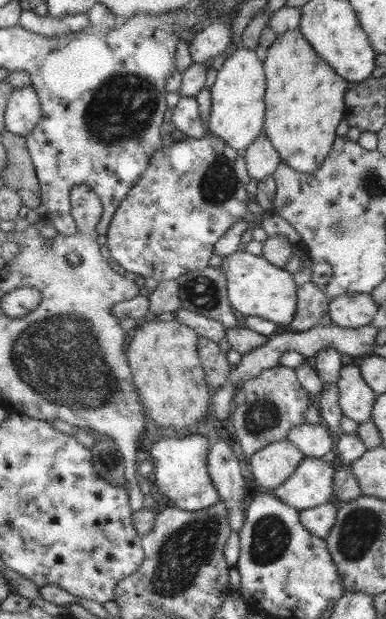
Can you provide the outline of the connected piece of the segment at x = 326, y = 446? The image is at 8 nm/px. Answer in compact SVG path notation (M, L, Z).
M304 423L290 428L288 438L305 457L319 458L334 450L336 437L323 423Z

